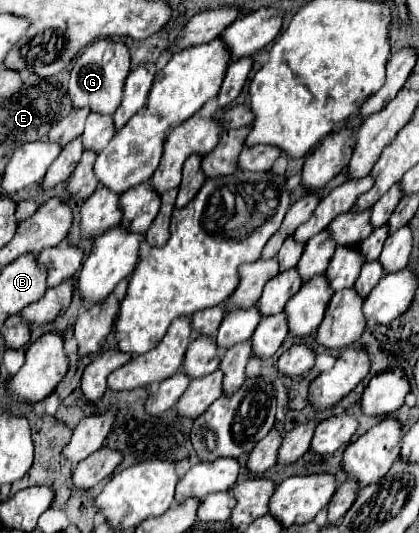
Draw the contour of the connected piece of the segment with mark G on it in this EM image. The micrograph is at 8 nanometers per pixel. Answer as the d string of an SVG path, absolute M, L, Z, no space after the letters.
M98 39L98 43L90 43L86 51L76 59L72 71L70 71L70 99L72 105L84 107L88 105L96 113L112 115L120 101L124 91L124 81L130 71L130 53L122 41L110 41L110 39Z

